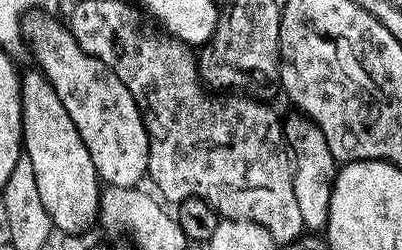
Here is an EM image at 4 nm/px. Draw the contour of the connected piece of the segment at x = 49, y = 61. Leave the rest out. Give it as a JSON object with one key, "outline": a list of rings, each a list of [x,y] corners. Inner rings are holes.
{"outline":[[[41,21],[38,25],[28,26],[27,40],[33,51],[36,68],[50,81],[59,95],[60,102],[66,107],[72,123],[78,128],[91,160],[97,168],[100,180],[106,186],[127,187],[140,186],[146,180],[149,171],[149,136],[145,130],[145,120],[141,117],[141,108],[135,103],[131,91],[99,59],[89,57],[79,47],[72,31],[57,21]]]}

